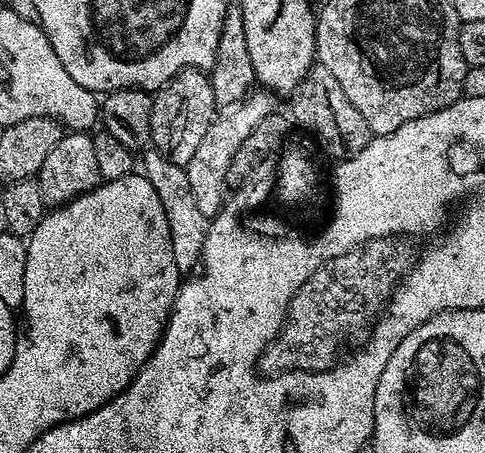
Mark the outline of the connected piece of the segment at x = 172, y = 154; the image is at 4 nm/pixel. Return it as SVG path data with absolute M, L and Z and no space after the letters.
M181 70L172 81L153 95L153 99L150 133L153 149L172 160L172 164L184 168L188 160L192 160L200 140L204 140L204 132L208 132L210 123L216 117L216 99L209 77L201 70Z

